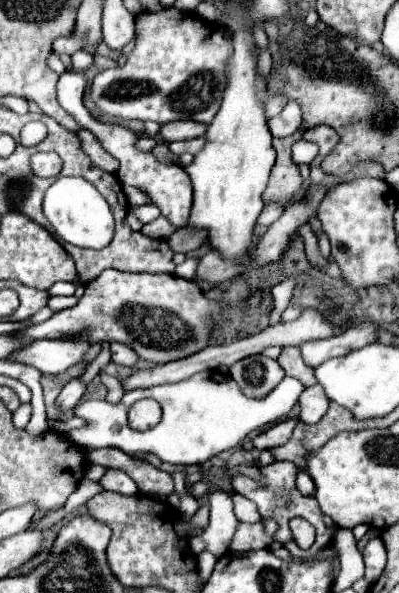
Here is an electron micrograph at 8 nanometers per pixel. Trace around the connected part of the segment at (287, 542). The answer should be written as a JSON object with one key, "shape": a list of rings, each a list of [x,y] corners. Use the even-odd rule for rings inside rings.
{"shape":[[[274,462],[274,464],[268,464],[268,466],[262,466],[262,468],[260,468],[260,474],[262,474],[260,480],[254,480],[254,478],[250,478],[250,476],[242,476],[242,474],[240,474],[240,476],[236,476],[236,478],[232,480],[232,486],[234,486],[234,490],[236,490],[238,494],[242,494],[244,498],[256,502],[258,512],[260,512],[262,518],[274,518],[274,520],[278,522],[278,532],[274,534],[274,540],[282,542],[296,558],[308,558],[308,556],[316,554],[320,548],[324,548],[324,546],[328,546],[328,544],[332,542],[332,538],[334,538],[336,532],[338,532],[338,526],[334,524],[332,518],[328,518],[328,516],[324,514],[324,528],[322,528],[322,510],[320,510],[316,498],[314,498],[314,496],[302,496],[302,494],[296,490],[296,486],[294,486],[296,470],[298,470],[298,468],[296,468],[292,462]],[[294,516],[306,518],[306,520],[316,528],[316,542],[312,544],[310,550],[298,548],[298,544],[294,542],[292,534],[290,534],[288,520],[294,518]],[[320,530],[322,530],[322,544],[318,544],[318,534],[320,534]]]}

